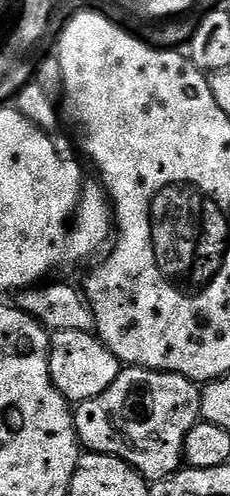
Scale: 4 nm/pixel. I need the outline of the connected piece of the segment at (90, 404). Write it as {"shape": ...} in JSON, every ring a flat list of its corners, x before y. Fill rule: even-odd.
{"shape":[[124,367,113,386,97,398,83,400,74,409,75,433,87,452,121,458,144,480,164,480,180,471,189,430,200,423,201,388,196,381,172,372]]}

